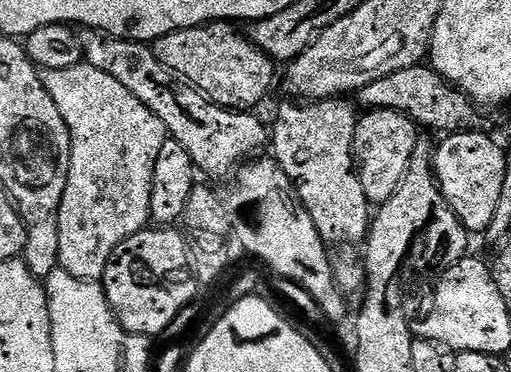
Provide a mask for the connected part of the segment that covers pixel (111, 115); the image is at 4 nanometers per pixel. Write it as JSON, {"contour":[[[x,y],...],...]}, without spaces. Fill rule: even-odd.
{"contour":[[[85,62],[66,70],[50,70],[44,72],[43,77],[46,90],[50,98],[54,98],[72,139],[66,194],[62,194],[62,206],[58,210],[60,267],[79,280],[100,282],[114,250],[118,250],[126,238],[149,227],[152,171],[166,139],[164,123],[145,104],[138,102],[118,78],[98,70],[93,64]]]}

